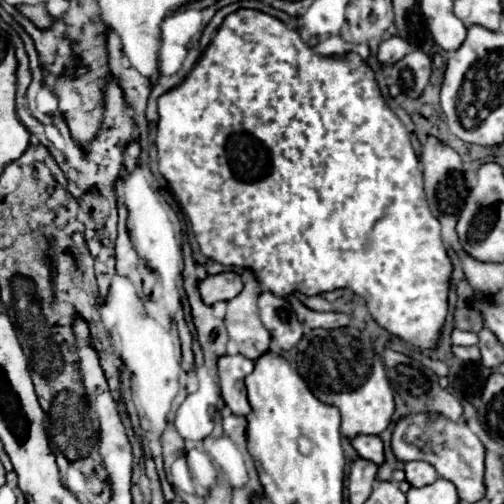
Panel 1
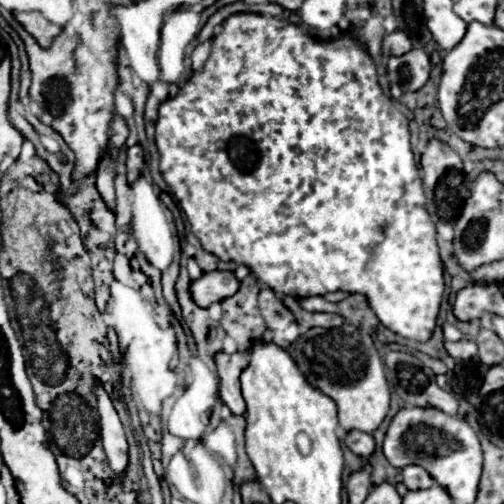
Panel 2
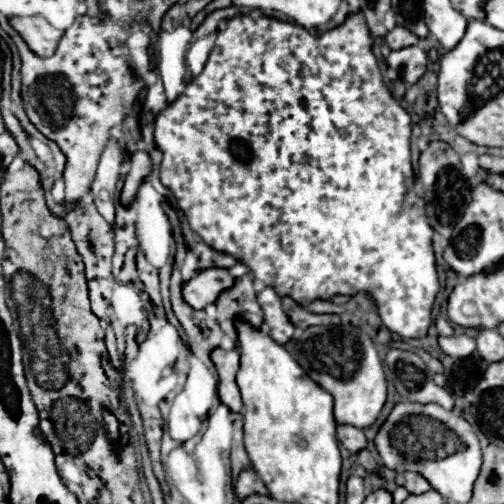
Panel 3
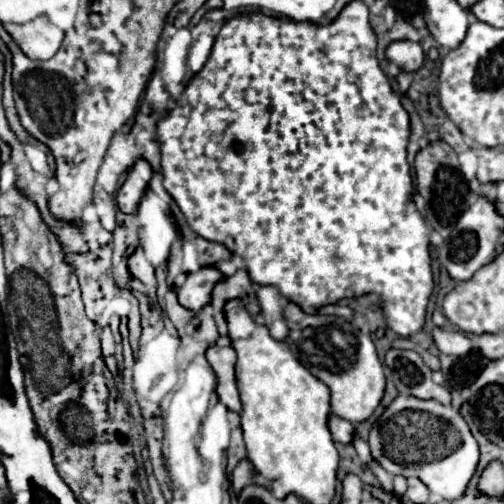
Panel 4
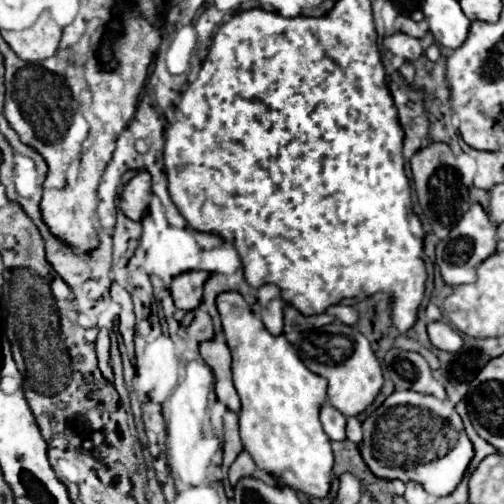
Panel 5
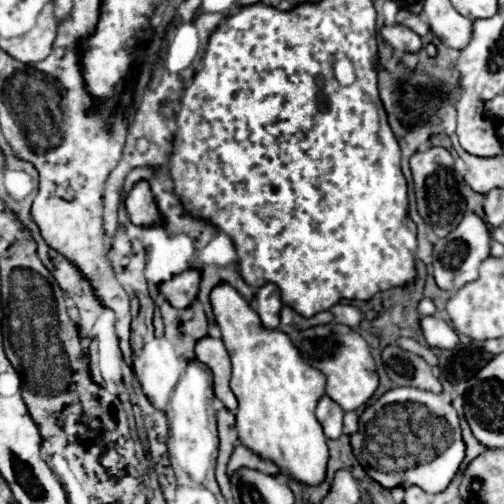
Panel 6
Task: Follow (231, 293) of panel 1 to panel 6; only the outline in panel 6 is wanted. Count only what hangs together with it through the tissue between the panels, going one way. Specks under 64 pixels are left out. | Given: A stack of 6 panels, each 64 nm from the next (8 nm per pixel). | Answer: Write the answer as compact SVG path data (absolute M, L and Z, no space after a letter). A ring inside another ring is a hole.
M184 270L182 274L172 276L168 282L162 282L158 290L166 296L166 300L174 308L186 308L194 302L198 294L198 284L200 284L200 272Z

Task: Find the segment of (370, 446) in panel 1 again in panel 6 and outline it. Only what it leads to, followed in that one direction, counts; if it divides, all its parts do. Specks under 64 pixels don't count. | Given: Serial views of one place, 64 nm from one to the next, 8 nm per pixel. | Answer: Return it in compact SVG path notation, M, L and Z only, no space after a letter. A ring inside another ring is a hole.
M322 396L316 408L316 418L324 430L326 438L338 438L342 434L342 408L330 398L330 396Z

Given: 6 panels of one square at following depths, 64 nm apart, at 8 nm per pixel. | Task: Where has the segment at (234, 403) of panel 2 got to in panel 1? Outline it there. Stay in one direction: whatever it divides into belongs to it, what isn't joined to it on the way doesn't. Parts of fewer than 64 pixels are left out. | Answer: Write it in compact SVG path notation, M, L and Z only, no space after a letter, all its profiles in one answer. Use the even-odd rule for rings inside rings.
M240 354L222 356L218 360L221 396L226 406L238 416L248 416L252 410L246 398L246 386L244 386L244 378L252 372L252 368L254 368L254 362Z

